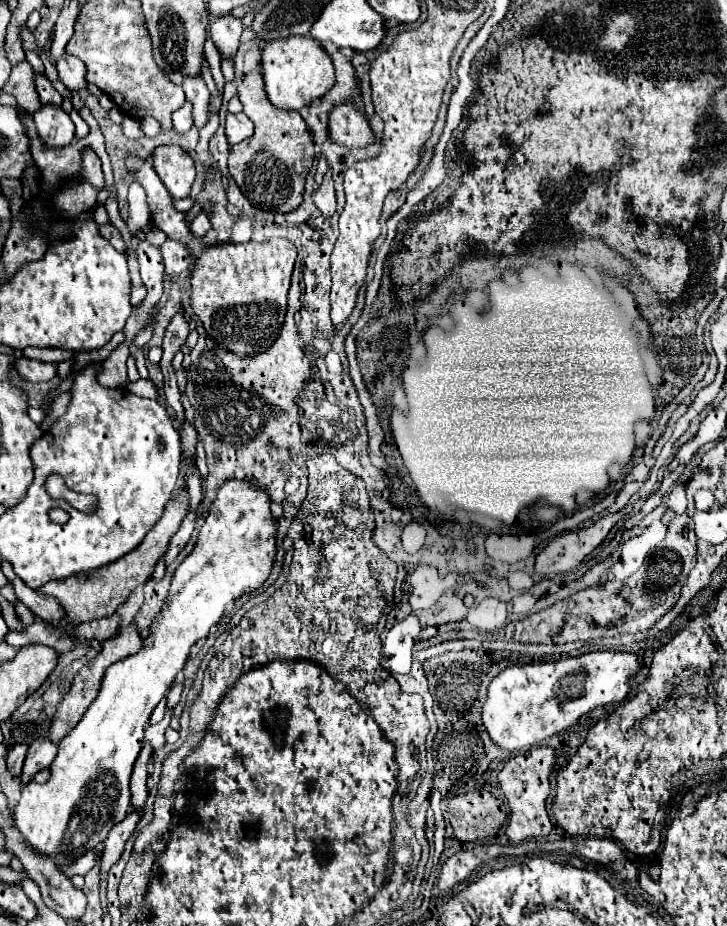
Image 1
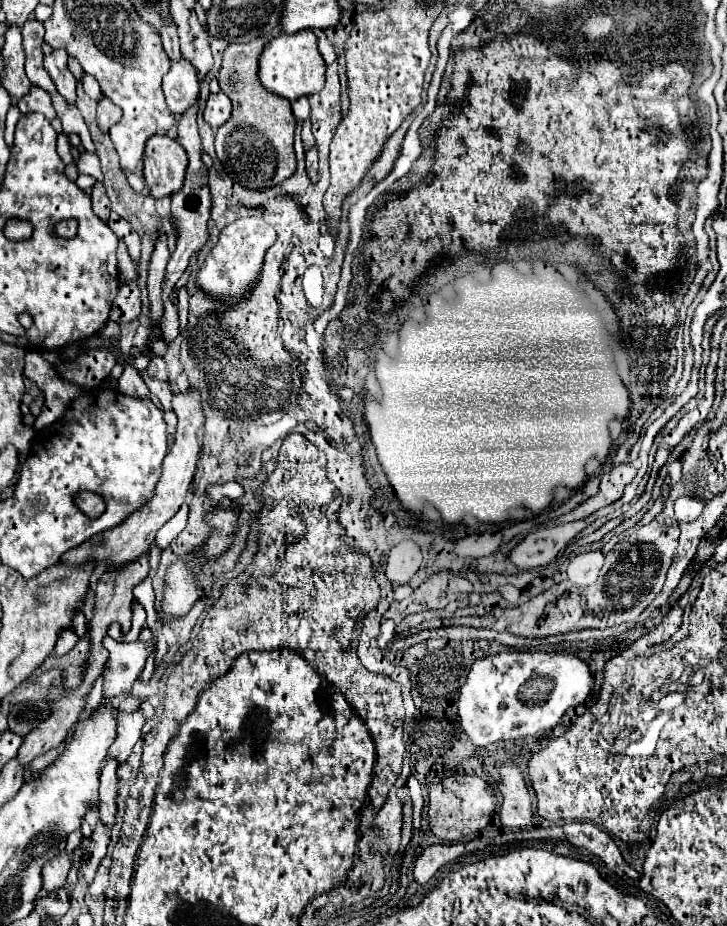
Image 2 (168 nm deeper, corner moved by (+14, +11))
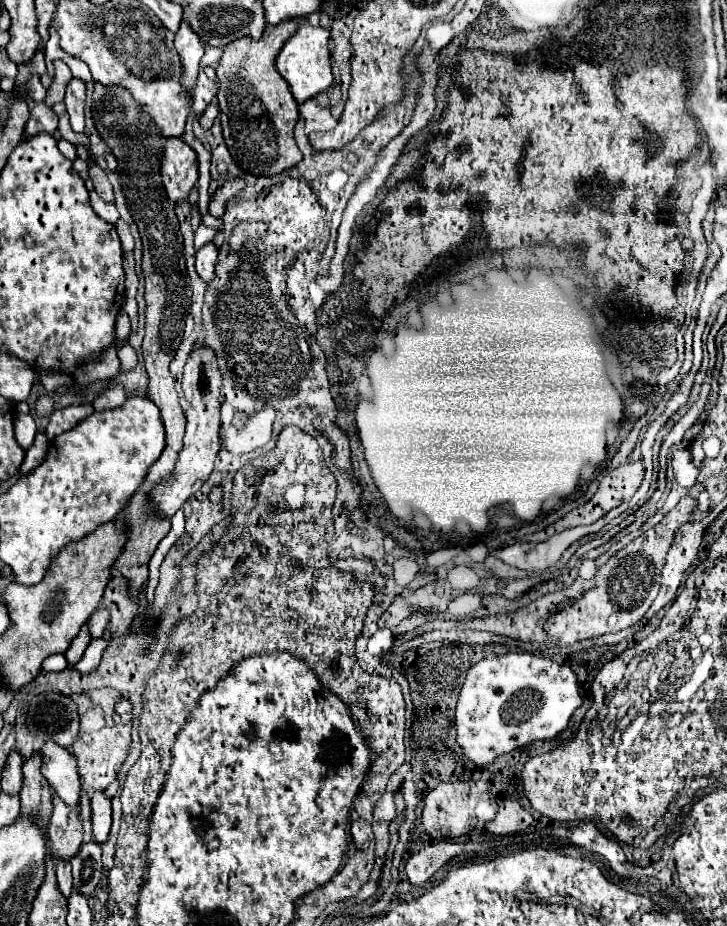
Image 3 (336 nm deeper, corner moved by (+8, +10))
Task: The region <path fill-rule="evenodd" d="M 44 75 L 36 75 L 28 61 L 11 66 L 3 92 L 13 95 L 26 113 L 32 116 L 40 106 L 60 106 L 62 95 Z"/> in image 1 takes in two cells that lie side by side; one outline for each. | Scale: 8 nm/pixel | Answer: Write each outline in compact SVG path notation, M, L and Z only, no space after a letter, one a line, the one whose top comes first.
M21 61L11 66L8 81L4 84L3 92L13 95L26 113L32 116L41 106L34 84L35 72L28 61Z
M36 75L34 78L34 84L38 93L41 106L60 106L62 103L62 95L54 89L54 85L44 75Z

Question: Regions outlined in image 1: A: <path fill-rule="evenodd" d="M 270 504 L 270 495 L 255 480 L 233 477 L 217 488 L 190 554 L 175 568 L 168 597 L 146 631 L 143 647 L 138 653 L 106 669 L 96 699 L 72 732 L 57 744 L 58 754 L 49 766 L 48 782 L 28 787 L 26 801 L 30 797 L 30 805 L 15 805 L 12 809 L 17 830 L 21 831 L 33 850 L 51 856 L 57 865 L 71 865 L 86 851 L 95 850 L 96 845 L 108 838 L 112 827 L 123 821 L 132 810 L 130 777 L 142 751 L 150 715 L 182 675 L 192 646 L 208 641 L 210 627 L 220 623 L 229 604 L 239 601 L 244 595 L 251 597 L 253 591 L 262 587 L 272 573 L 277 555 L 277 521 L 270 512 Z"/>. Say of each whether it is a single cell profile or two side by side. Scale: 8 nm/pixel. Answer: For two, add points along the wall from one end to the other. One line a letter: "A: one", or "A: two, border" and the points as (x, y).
A: one

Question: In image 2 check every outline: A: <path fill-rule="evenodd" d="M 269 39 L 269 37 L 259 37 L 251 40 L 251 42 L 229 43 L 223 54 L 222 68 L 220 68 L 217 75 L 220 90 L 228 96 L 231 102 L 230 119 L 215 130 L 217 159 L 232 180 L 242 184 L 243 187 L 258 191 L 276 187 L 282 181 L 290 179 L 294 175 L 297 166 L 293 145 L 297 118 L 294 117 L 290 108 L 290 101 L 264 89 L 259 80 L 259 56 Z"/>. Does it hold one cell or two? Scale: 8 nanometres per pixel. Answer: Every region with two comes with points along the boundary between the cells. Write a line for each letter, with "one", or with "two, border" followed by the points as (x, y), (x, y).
A: one

